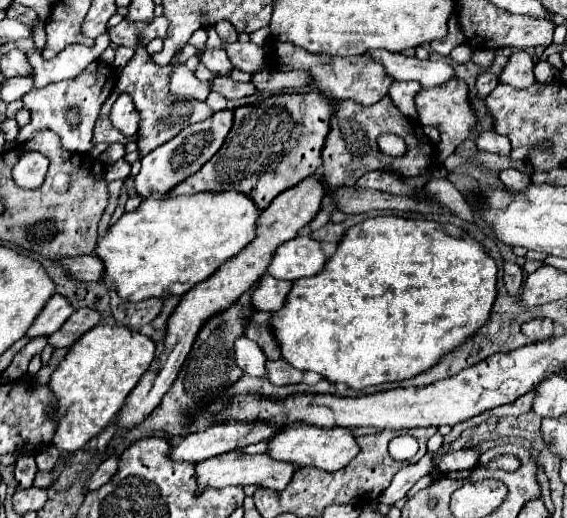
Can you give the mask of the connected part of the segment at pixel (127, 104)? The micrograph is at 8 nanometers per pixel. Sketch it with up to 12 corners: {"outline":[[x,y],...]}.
{"outline":[[120,95],[110,113],[112,127],[124,137],[138,131],[130,95]]}

